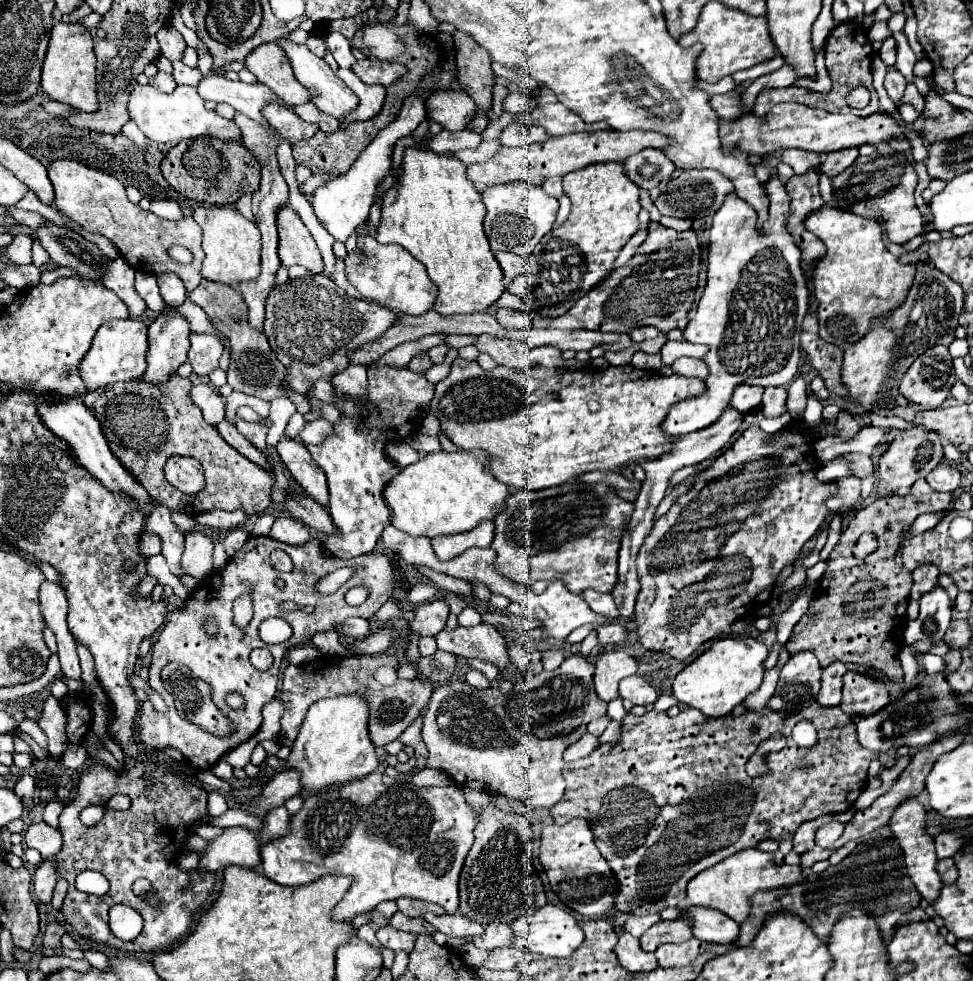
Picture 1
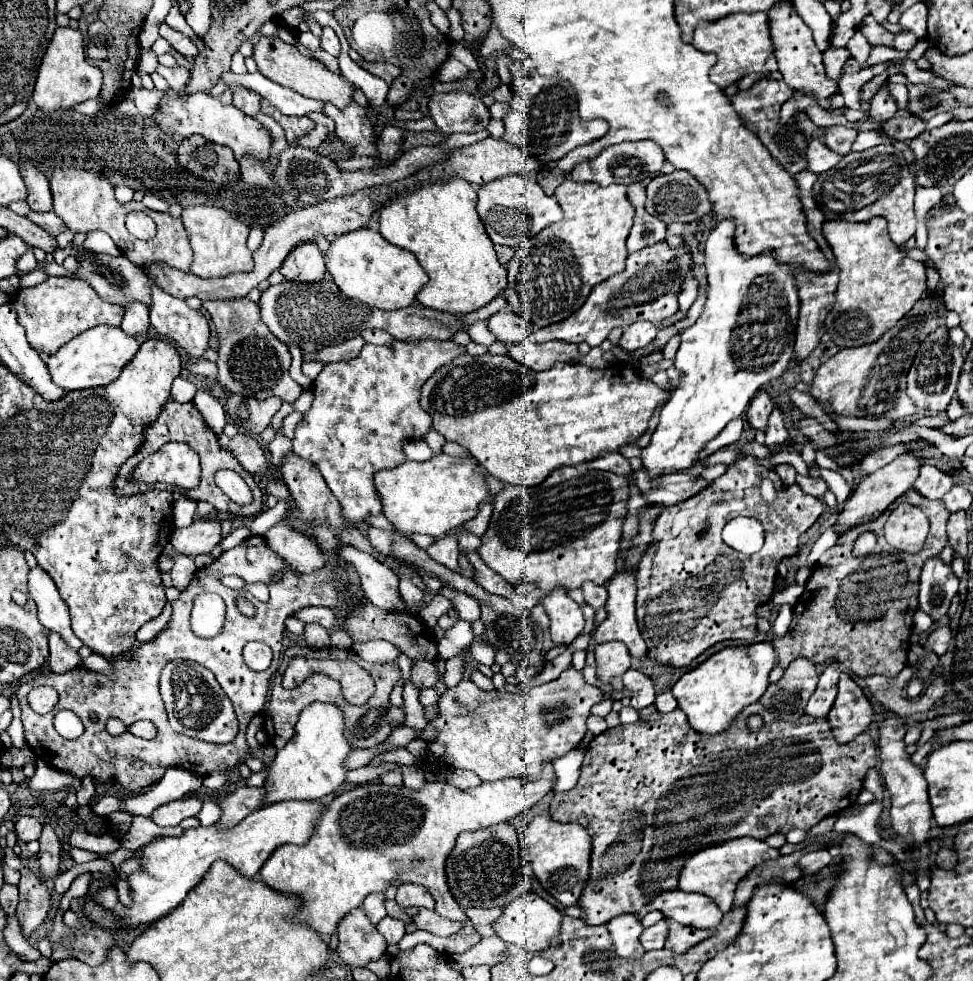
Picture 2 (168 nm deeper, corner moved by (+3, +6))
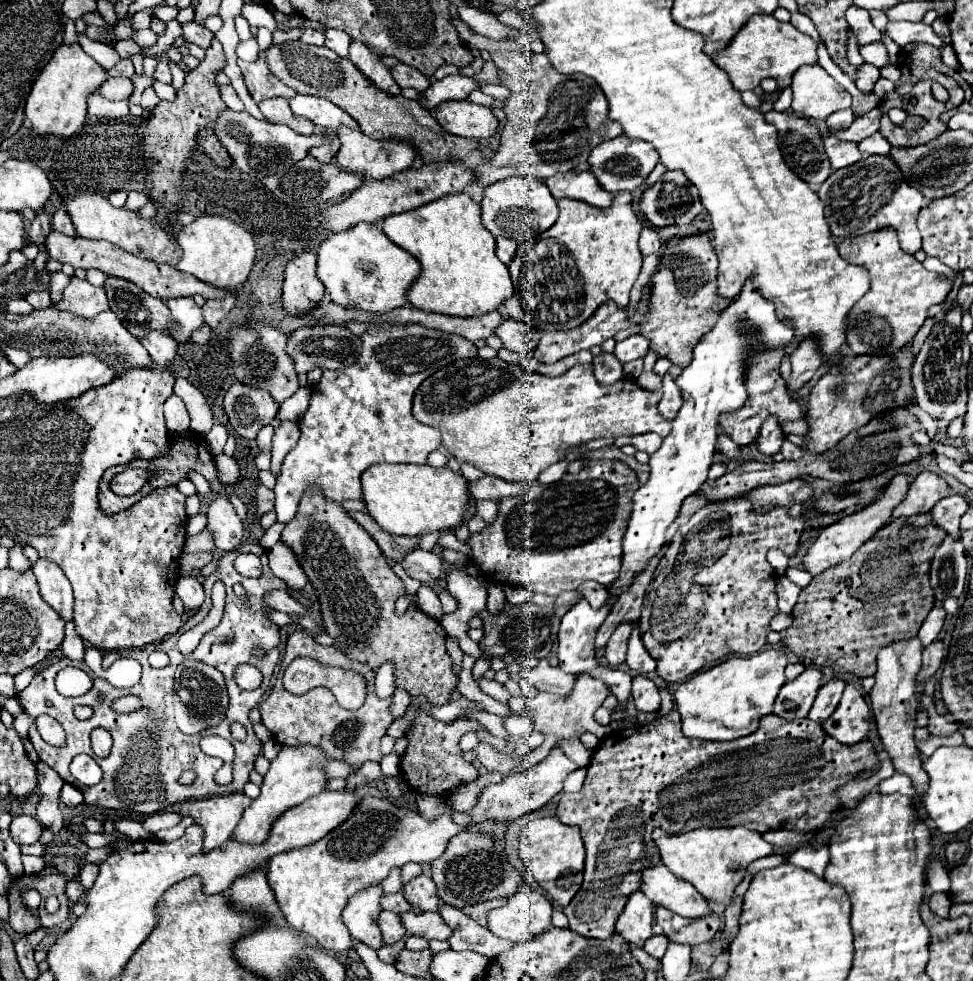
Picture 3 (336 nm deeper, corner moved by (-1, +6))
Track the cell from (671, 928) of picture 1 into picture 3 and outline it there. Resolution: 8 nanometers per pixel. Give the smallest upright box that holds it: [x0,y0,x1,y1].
[644,935,668,959]

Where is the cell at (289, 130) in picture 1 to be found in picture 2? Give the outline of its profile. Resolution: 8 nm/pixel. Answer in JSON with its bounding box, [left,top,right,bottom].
[262,99,314,145]

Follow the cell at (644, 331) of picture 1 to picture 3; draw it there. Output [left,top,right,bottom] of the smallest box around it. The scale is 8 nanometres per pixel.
[614,333,650,363]

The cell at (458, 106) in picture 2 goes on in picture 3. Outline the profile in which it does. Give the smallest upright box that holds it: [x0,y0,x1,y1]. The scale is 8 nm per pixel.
[434,99,498,139]

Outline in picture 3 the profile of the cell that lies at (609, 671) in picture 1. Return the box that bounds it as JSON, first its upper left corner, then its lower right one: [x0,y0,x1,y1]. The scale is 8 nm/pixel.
[604,623,630,667]

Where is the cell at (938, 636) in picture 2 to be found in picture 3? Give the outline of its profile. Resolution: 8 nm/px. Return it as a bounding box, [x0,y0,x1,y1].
[918,641,946,681]

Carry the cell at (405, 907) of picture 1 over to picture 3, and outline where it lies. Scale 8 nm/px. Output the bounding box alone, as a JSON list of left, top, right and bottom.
[402,873,440,911]

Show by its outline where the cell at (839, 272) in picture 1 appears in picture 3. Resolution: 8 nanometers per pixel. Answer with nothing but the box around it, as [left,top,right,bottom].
[838,227,952,355]

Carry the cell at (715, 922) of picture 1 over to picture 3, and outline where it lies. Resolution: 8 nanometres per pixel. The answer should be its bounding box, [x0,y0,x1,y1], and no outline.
[640,865,710,919]

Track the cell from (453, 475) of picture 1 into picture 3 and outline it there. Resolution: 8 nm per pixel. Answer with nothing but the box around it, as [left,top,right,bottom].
[362,465,470,535]

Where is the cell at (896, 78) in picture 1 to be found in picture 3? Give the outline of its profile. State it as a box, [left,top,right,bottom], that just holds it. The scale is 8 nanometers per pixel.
[836,107,882,143]

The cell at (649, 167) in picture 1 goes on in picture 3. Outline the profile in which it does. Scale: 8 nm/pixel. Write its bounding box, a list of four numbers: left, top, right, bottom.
[588,135,660,193]

